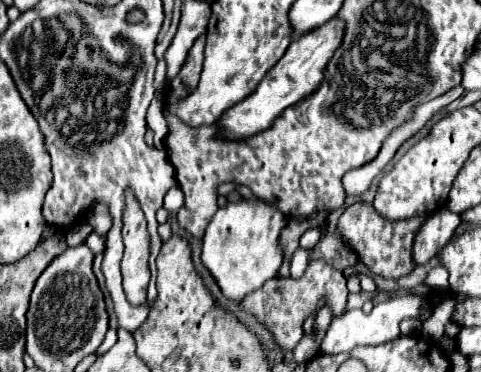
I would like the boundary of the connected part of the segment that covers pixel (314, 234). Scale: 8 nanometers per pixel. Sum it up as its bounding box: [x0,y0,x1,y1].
[300,228,322,250]

